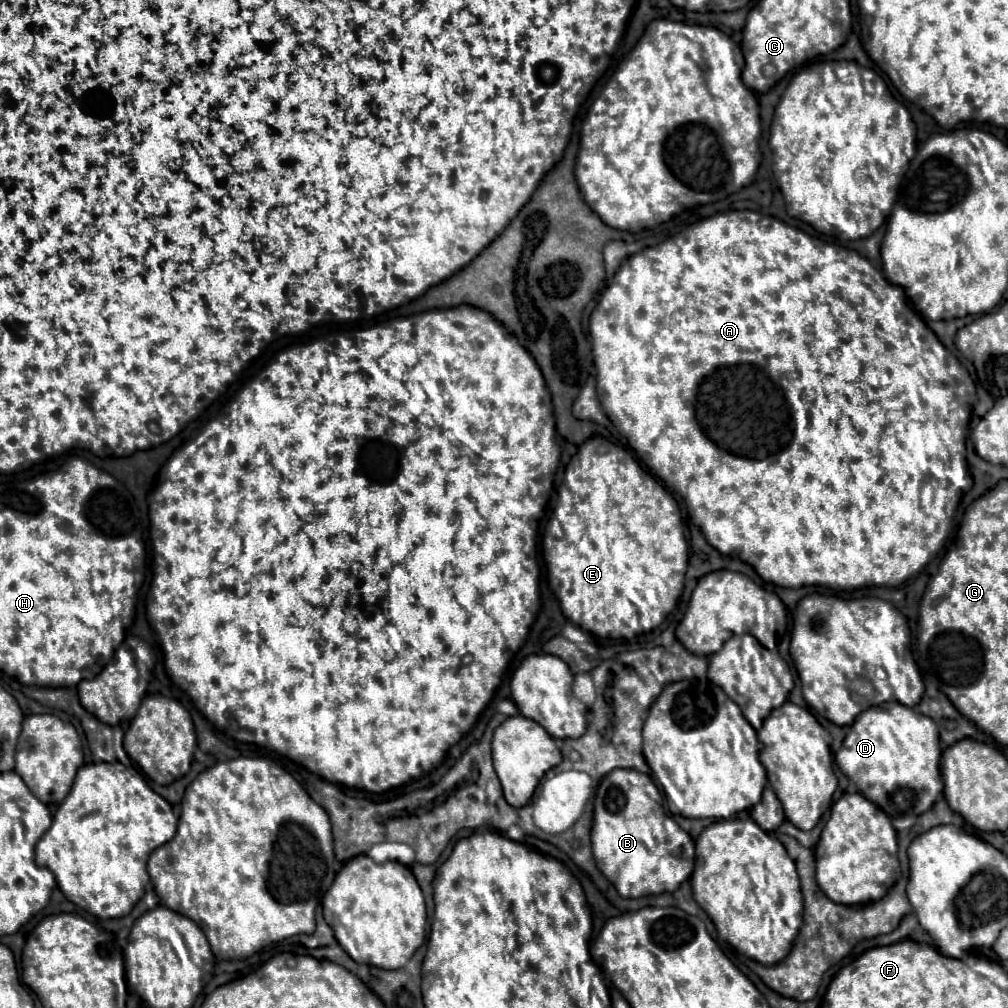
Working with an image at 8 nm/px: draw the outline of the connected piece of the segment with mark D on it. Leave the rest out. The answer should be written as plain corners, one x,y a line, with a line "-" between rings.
897,701
863,711
835,755
837,767
857,783
859,793
889,817
919,817
933,807
943,793
939,759
941,745
935,721

